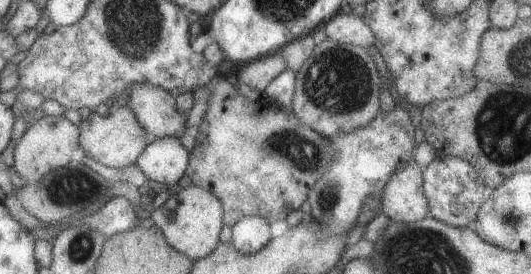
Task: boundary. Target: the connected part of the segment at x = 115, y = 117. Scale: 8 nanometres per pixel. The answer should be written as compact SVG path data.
M112 103L109 108L108 115L100 115L94 111L81 123L80 150L94 161L109 168L125 168L137 164L148 146L148 131L142 127L130 105Z

